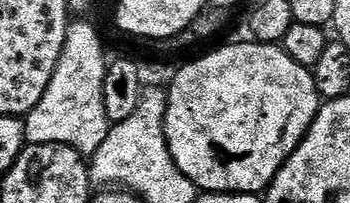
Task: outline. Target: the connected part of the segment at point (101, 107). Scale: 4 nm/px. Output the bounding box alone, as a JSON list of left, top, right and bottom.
[24,18,111,156]

